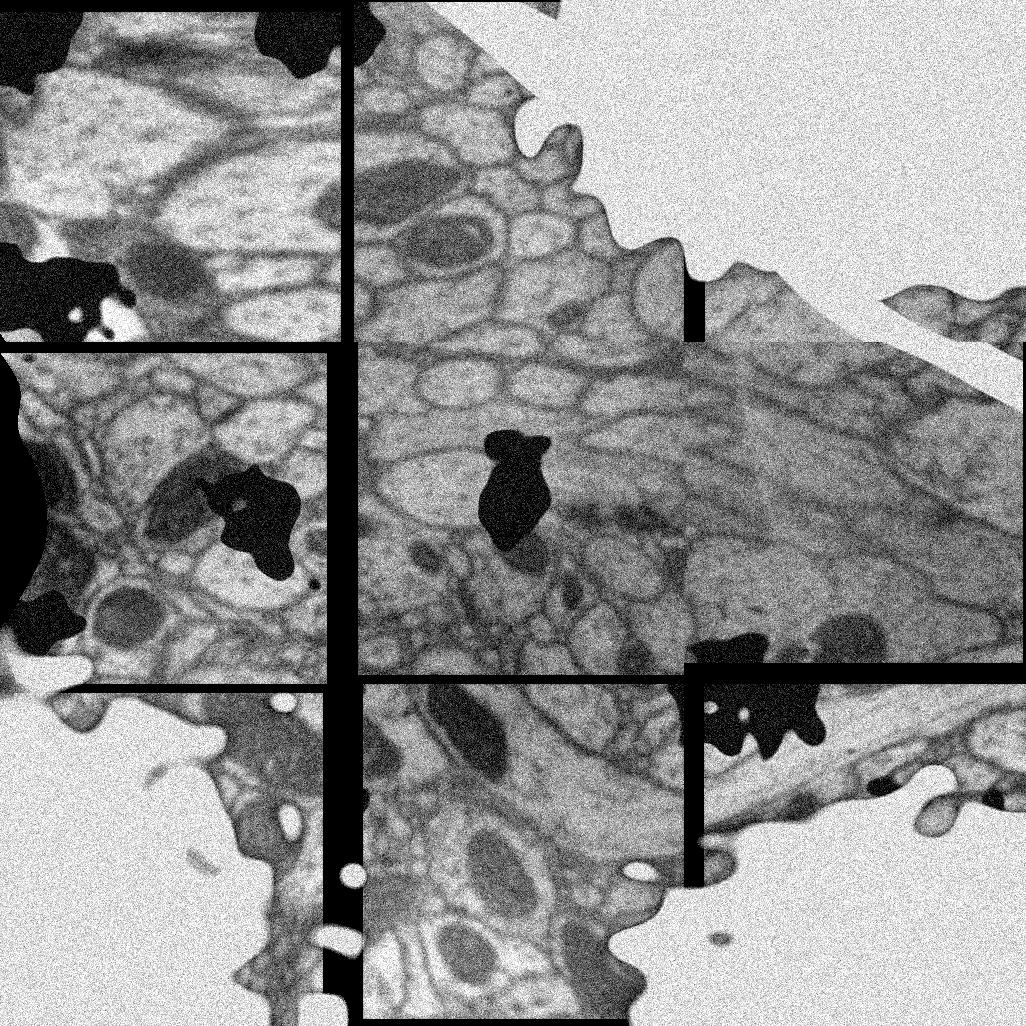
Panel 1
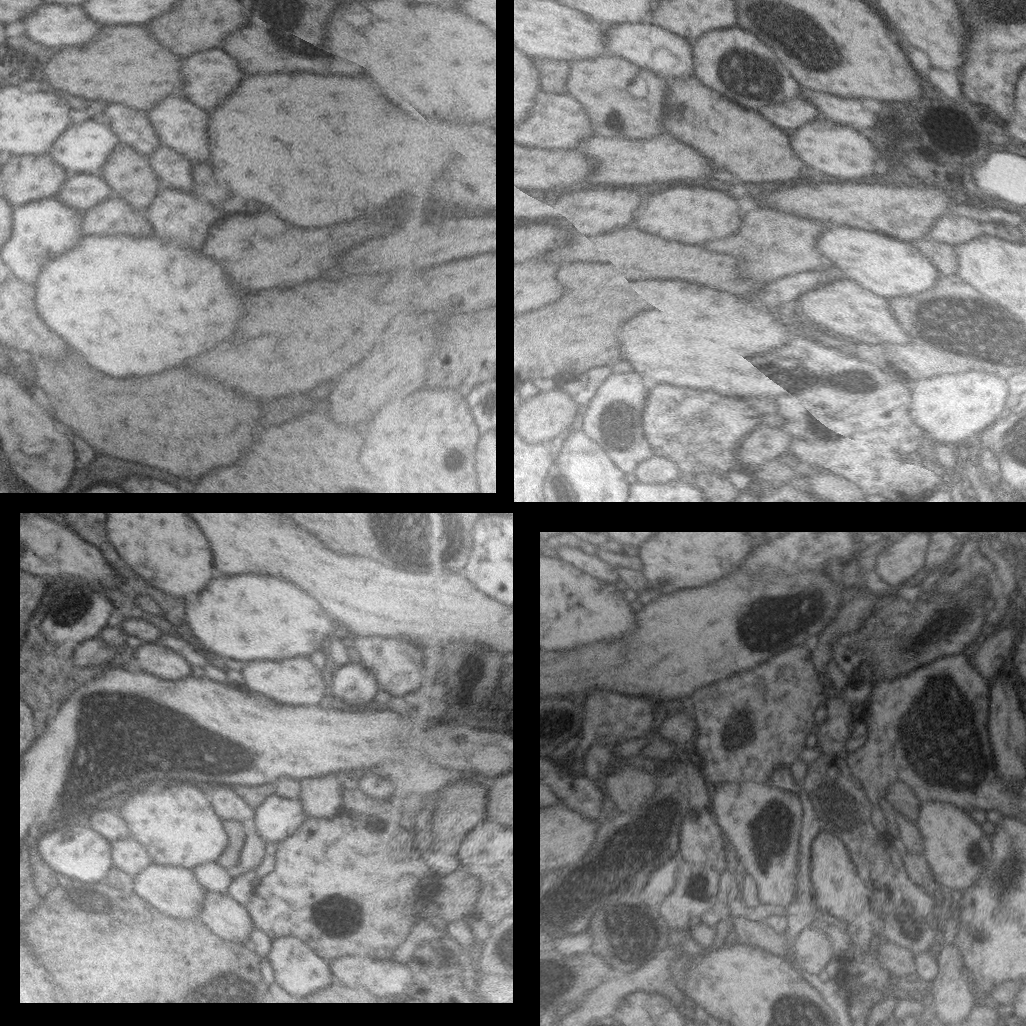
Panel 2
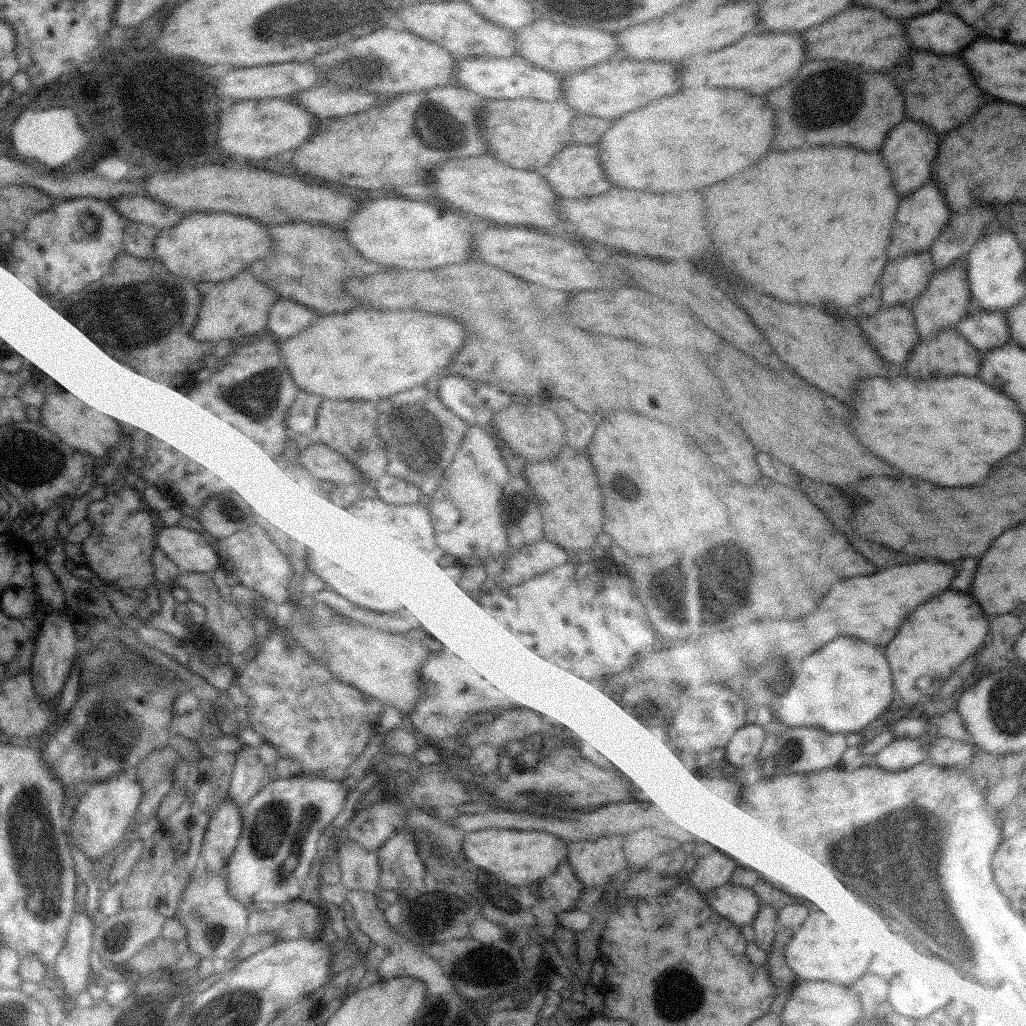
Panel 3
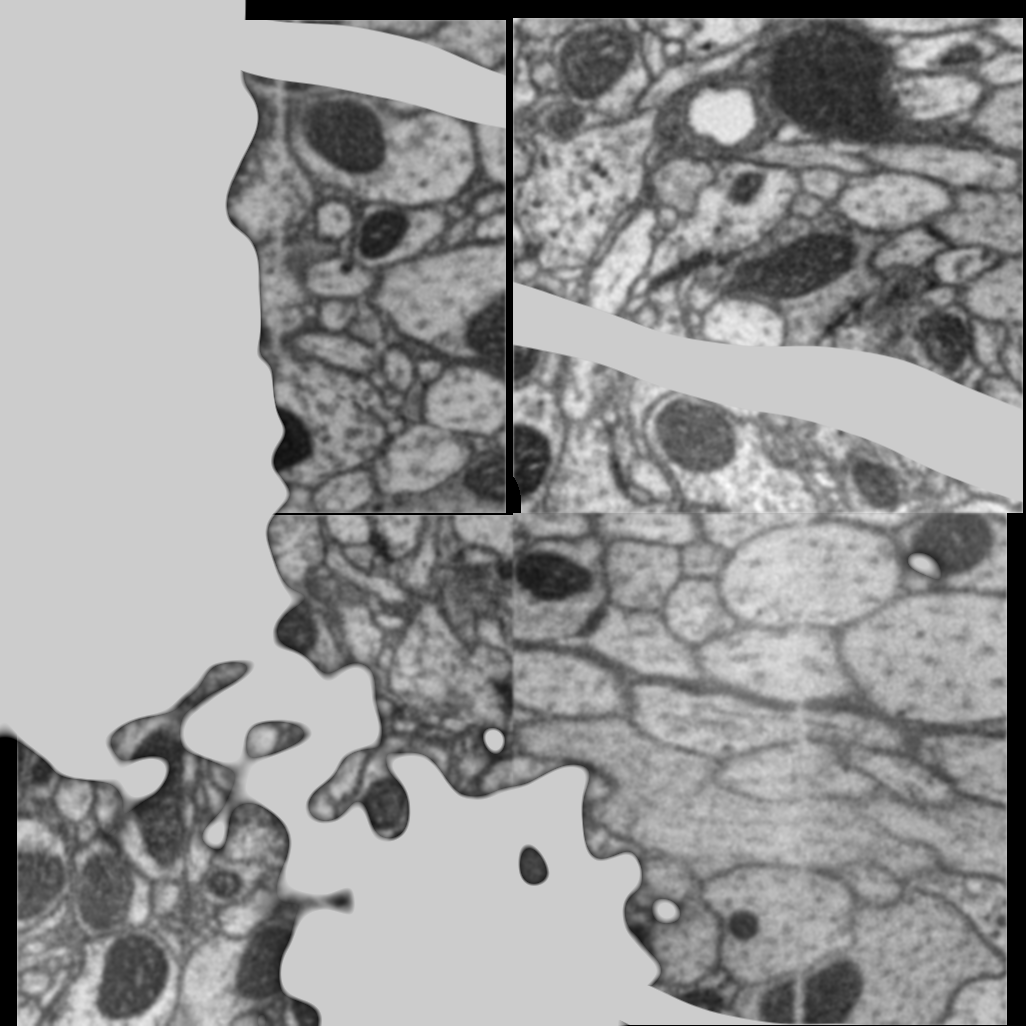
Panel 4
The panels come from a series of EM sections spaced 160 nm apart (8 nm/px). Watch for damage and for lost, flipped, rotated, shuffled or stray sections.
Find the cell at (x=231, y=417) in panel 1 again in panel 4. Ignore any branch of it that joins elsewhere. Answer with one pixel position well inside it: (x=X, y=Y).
(x=887, y=202)

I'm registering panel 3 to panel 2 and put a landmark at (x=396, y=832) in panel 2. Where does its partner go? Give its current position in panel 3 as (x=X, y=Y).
(x=645, y=899)

